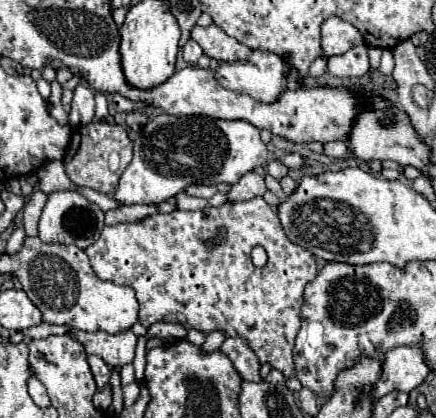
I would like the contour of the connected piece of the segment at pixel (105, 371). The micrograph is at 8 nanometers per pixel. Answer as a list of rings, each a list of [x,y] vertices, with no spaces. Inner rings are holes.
[[[89,354],[87,360],[89,360],[89,366],[91,366],[91,372],[93,372],[93,376],[95,376],[97,386],[99,386],[99,388],[105,386],[105,384],[109,382],[109,374],[111,374],[109,366],[105,364],[105,360],[99,358],[99,356],[93,356],[93,354]]]

